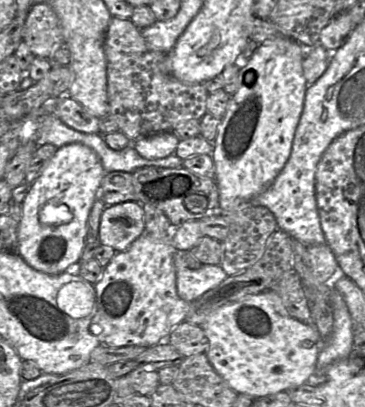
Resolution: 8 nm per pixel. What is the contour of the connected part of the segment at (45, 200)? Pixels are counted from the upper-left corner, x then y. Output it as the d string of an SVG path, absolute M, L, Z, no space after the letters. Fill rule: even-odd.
M71 143L57 149L22 202L16 252L30 267L60 274L79 262L86 245L88 217L105 174L98 155L88 146Z

